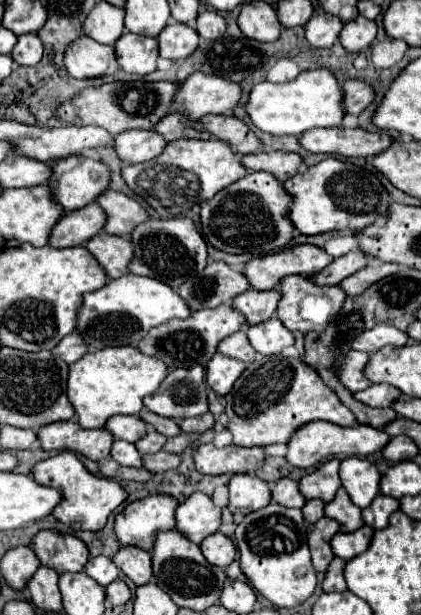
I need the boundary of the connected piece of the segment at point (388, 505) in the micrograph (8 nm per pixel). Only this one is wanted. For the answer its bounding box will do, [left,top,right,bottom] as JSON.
[363,495,399,529]

